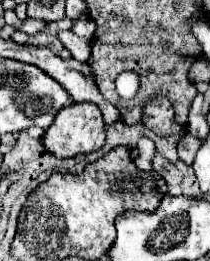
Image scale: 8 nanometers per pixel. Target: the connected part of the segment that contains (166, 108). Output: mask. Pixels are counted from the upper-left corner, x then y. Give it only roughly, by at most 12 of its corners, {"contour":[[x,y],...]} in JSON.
{"contour":[[154,98],[144,108],[142,122],[160,136],[184,128],[174,122],[166,98]]}

